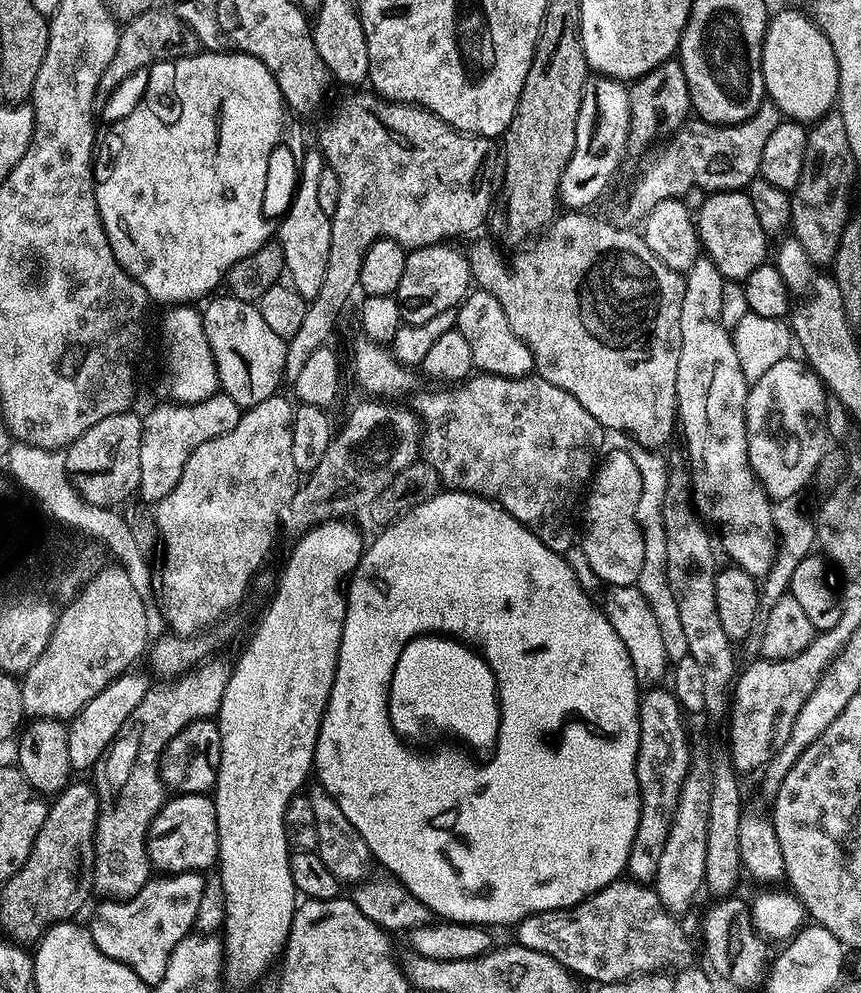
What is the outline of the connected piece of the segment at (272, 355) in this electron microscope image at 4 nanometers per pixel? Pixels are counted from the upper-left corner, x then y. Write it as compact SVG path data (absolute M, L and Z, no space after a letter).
M230 294L223 295L217 295L203 305L205 334L213 352L223 395L229 396L242 410L247 410L258 406L258 402L266 402L266 398L277 395L279 388L276 387L280 380L285 379L288 346L282 338L278 338L278 334L274 334L274 330L270 330L270 326L266 326L256 304L247 304L245 300L239 300Z

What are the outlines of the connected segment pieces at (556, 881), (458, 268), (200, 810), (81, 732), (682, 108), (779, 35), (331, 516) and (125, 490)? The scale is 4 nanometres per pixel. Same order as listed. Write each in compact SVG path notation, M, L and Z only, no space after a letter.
M441 490L431 496L422 506L414 506L410 514L398 518L398 522L381 528L375 533L377 536L370 540L365 547L358 566L352 572L346 584L346 599L348 609L342 630L342 642L338 654L338 666L334 674L334 686L330 690L330 698L324 707L324 717L320 723L320 733L316 739L316 759L314 761L314 776L317 776L319 787L329 792L338 802L342 814L350 818L350 826L358 830L358 834L366 842L371 859L381 864L385 873L391 874L401 880L406 890L418 902L422 902L437 917L453 924L479 924L493 926L492 924L519 925L527 916L533 916L546 910L569 908L586 897L593 896L608 884L621 879L625 875L630 846L634 842L634 830L638 830L638 814L640 813L640 791L638 790L638 774L636 773L636 759L638 758L638 742L640 741L640 697L641 689L636 682L634 666L630 662L630 654L626 654L626 646L622 646L622 638L614 626L606 618L603 607L592 601L593 597L585 592L575 577L574 570L567 563L565 557L559 552L550 550L542 542L538 542L535 534L525 524L519 524L502 506L492 500L483 500L469 492L454 492Z
M447 243L411 249L406 258L406 270L402 270L402 282L398 282L395 295L401 321L406 324L421 324L442 314L442 310L459 309L473 284L472 269L469 268L467 255L463 251L455 252Z
M176 794L165 799L160 812L152 820L146 839L148 863L160 874L177 872L203 873L217 863L220 847L218 846L218 822L213 797L208 794Z
M125 674L116 680L111 680L106 686L106 690L102 690L102 694L90 698L90 702L86 702L86 706L78 715L72 717L67 725L72 769L95 769L96 763L102 759L105 750L112 744L113 738L122 730L126 718L130 718L130 714L134 714L134 706L138 706L138 702L142 702L142 698L150 687L149 681L146 682L142 677L132 675Z
M673 58L654 66L645 76L641 76L628 88L628 110L631 116L630 148L636 152L647 144L655 142L659 136L667 137L678 131L689 119L692 99L686 86L686 74L679 59Z
M788 8L769 19L762 50L762 74L767 99L778 106L781 117L815 122L837 107L840 75L834 46L830 46L811 15L803 16Z
M376 402L380 404L360 404L348 416L344 429L333 435L330 446L326 446L326 455L322 462L314 466L312 472L303 477L290 502L282 506L280 515L280 527L286 533L289 532L292 538L299 538L305 532L310 531L314 526L324 524L327 520L342 520L352 518L355 512L363 513L394 482L394 474L406 470L406 466L417 463L420 451L420 437L422 435L422 424L415 412L409 407L395 408L392 402Z
M129 410L102 418L102 422L90 426L90 430L83 432L66 449L66 467L71 482L80 497L94 506L116 508L131 501L131 496L139 489L144 421L134 413Z

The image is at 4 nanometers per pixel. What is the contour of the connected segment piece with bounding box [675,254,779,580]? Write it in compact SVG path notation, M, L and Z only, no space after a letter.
M703 254L690 266L684 276L682 314L680 315L680 354L675 379L677 417L684 430L688 448L687 461L692 474L693 503L698 512L709 522L724 525L722 546L737 567L757 580L768 576L779 549L777 531L774 530L771 499L753 474L748 460L748 431L745 430L745 400L749 381L742 374L736 347L732 345L732 332L722 326L722 286L724 275L714 262Z

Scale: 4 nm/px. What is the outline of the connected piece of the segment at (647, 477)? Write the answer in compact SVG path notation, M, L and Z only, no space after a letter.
M648 450L644 455L636 458L638 470L642 476L642 492L636 505L635 520L641 528L644 538L644 562L640 574L636 580L636 587L642 596L646 598L648 606L657 619L658 630L661 639L665 644L666 654L671 663L676 663L688 656L689 646L686 641L686 634L683 633L682 622L679 619L677 599L670 590L668 575L666 574L666 534L662 523L662 505L666 498L666 489L669 486L670 464L660 455L662 453Z

